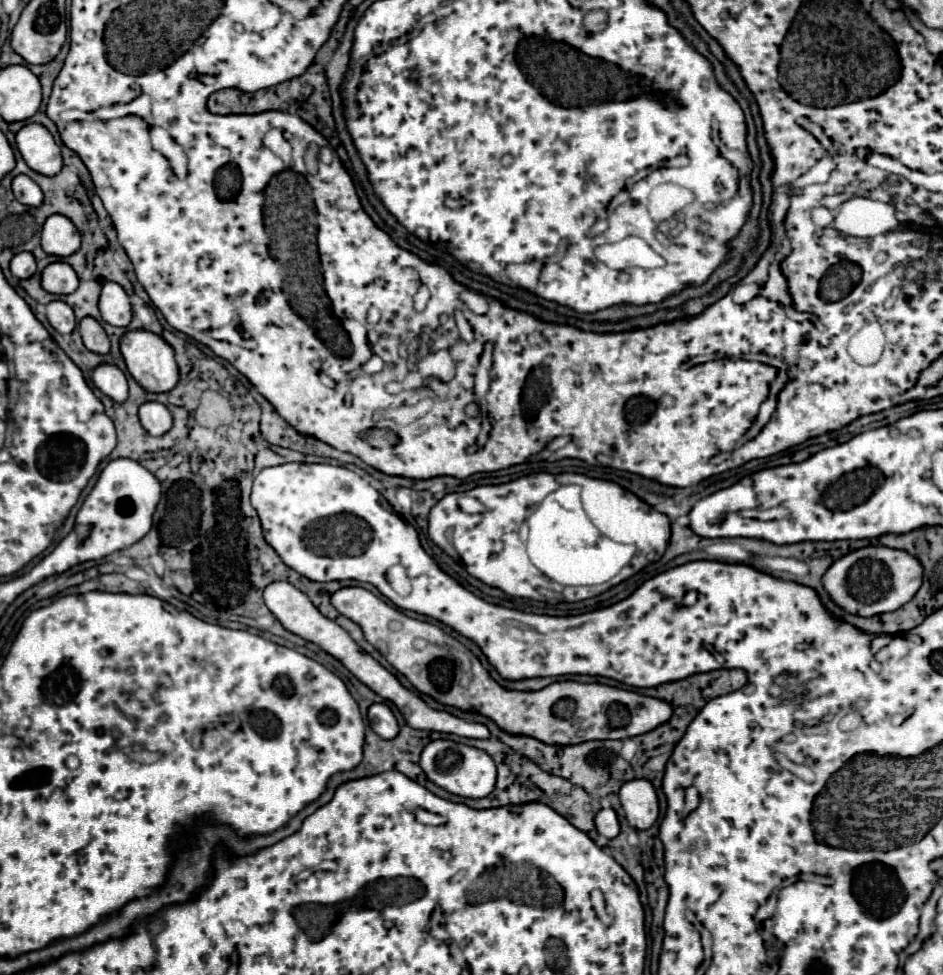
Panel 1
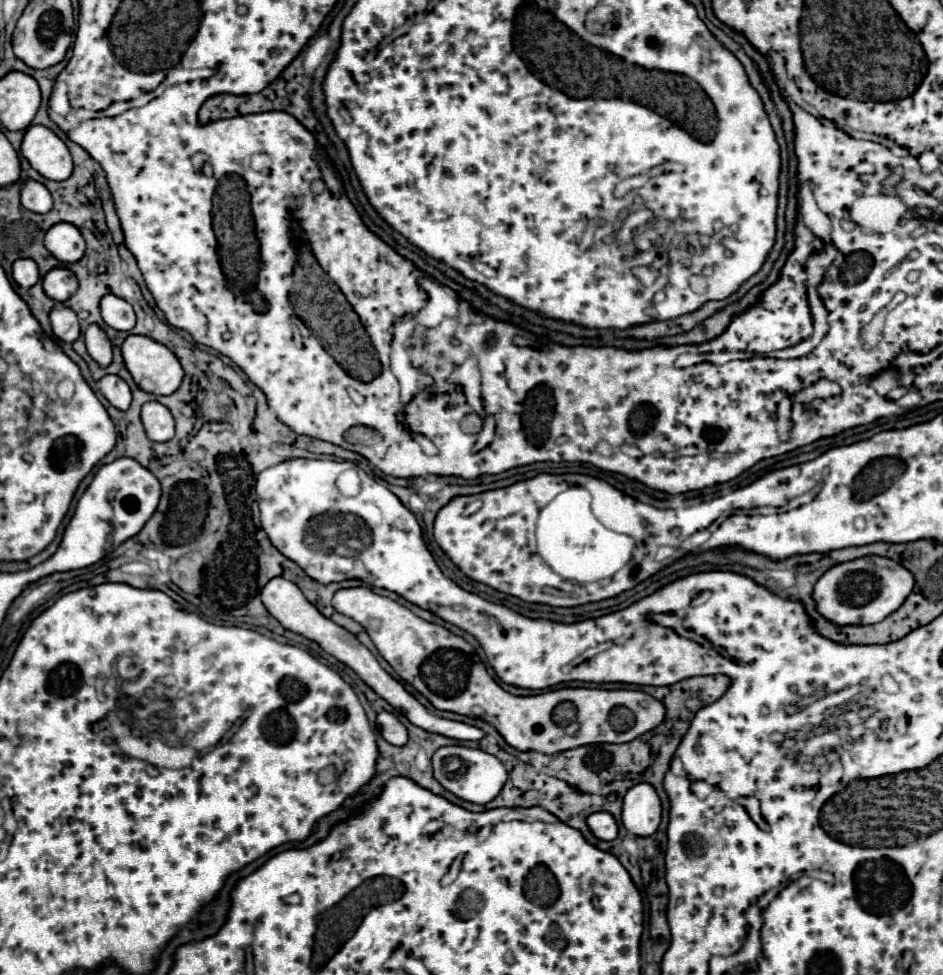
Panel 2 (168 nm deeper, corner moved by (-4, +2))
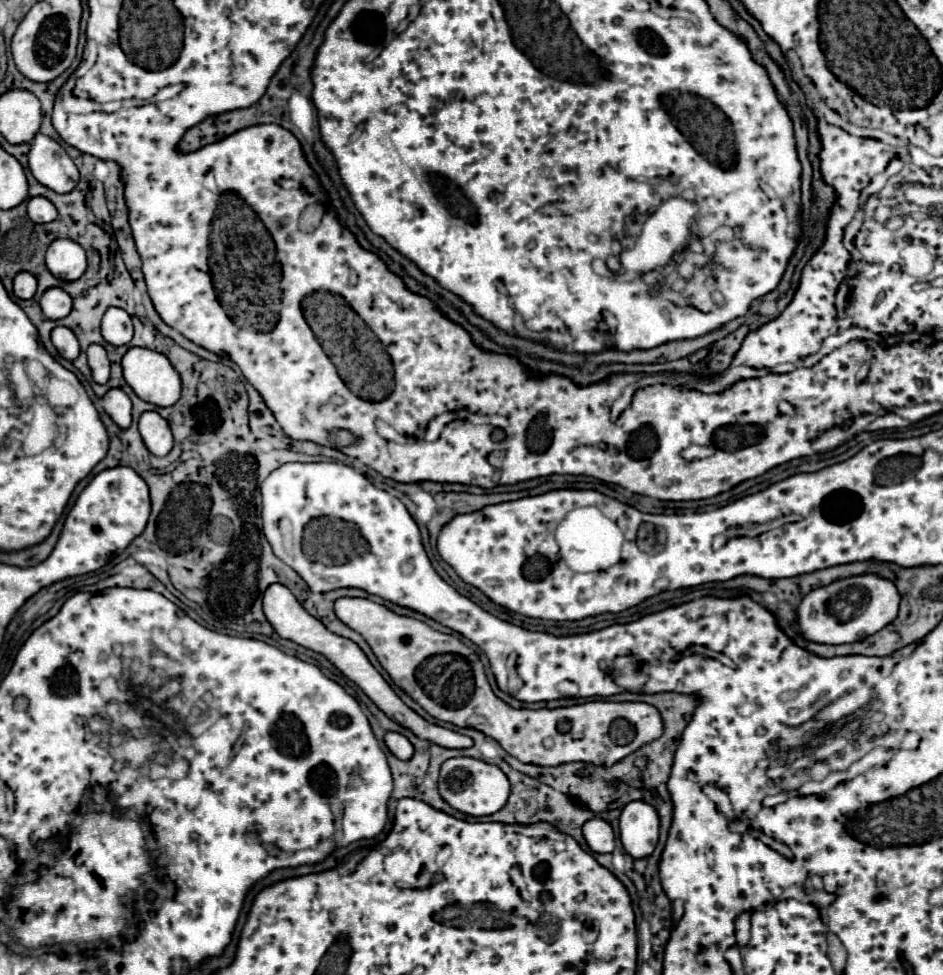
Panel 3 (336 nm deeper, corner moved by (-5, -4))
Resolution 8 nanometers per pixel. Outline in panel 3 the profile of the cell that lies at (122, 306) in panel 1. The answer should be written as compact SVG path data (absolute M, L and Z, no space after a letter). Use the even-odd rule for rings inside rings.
M107 308L101 320L101 334L113 346L123 346L133 338L131 316L123 308Z

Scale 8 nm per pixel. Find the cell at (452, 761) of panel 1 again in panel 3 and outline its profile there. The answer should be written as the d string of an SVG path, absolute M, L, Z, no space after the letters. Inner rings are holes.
M449 758L441 766L439 794L449 806L453 806L469 816L489 816L505 806L505 802L509 798L509 780L501 772L499 766L487 764L483 760Z

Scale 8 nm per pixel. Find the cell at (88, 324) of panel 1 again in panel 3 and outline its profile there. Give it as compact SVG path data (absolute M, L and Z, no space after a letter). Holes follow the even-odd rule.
M91 344L87 348L87 360L89 360L89 368L93 372L93 380L97 384L105 384L109 380L109 366L111 366L105 348L99 344Z

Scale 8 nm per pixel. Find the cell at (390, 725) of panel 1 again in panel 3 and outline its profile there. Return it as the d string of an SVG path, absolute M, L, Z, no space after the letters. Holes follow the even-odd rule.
M387 732L385 734L385 746L399 758L409 760L413 756L413 744L399 732Z

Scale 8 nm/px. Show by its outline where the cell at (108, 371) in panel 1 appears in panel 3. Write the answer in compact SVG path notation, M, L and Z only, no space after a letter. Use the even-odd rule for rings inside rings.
M111 388L103 396L103 410L113 418L113 422L121 428L129 428L131 424L131 400L121 388Z

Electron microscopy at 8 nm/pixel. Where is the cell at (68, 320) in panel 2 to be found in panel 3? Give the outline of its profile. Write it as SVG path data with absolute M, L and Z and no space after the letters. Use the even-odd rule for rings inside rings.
M57 326L53 332L51 332L51 340L57 348L57 352L67 358L67 360L75 360L79 356L79 342L77 342L77 336L65 328L65 326Z

